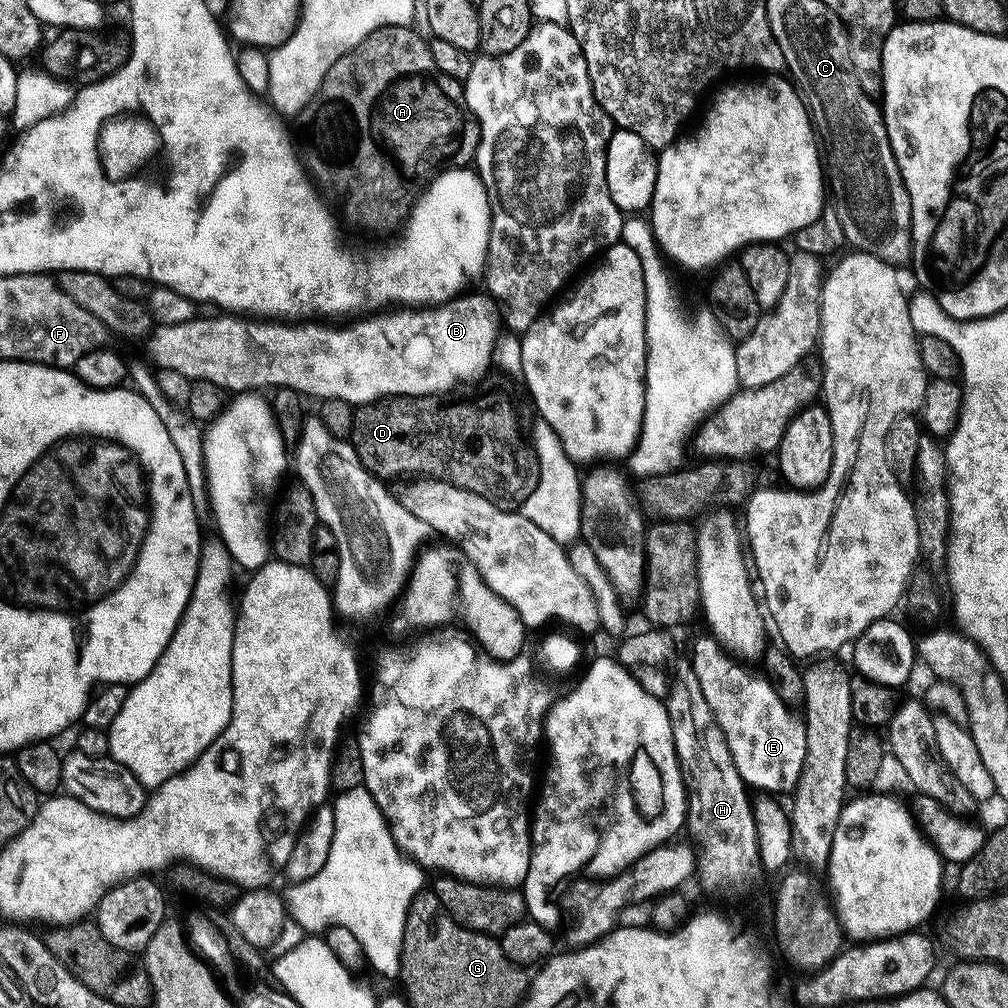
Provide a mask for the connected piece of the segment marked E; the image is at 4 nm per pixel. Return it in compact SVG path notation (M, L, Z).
M708 634L698 637L693 642L690 663L702 686L702 694L706 694L706 702L710 702L710 710L730 746L730 754L734 758L736 769L744 784L751 789L753 789L752 787L761 788L759 791L764 794L791 793L804 769L806 738L803 727L799 721L797 724L795 718L792 717L795 715L780 701L776 691L772 689L771 683L767 679L759 680L758 677L751 676L742 668L744 666L741 663L732 659L720 647L720 643Z

